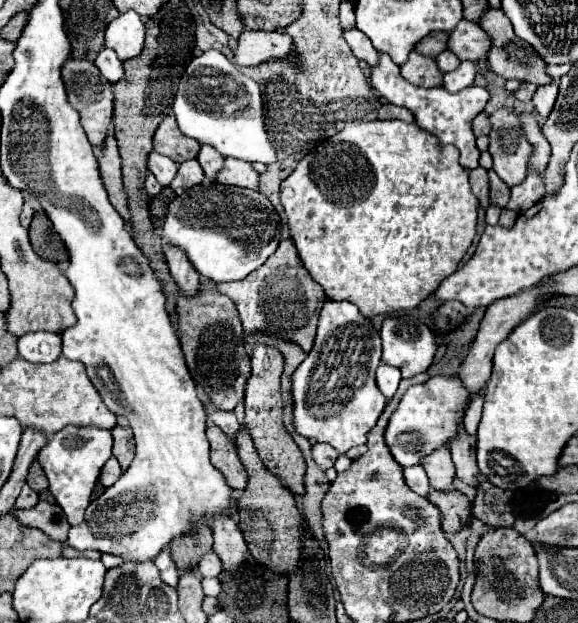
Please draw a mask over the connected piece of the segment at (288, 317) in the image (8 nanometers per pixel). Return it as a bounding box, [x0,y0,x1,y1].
[217,238,327,352]

